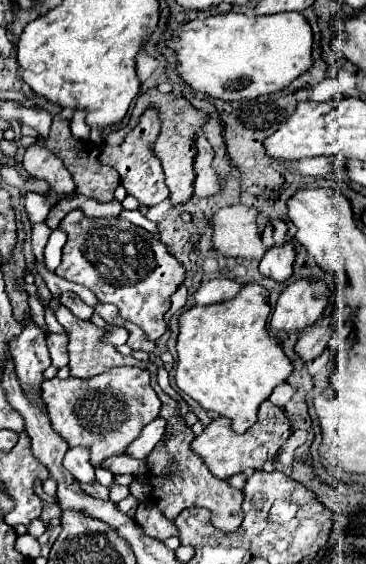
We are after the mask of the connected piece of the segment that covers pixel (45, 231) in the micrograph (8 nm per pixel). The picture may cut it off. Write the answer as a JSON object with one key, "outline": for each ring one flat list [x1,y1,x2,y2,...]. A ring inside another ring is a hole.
{"outline":[[35,224,33,226,33,236,31,236,31,242,33,242,33,252,37,256,39,262,45,264,43,260,43,250,45,250,45,244,49,240,49,234,51,234,51,228,47,228,45,224]]}

